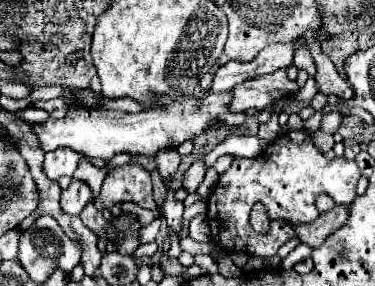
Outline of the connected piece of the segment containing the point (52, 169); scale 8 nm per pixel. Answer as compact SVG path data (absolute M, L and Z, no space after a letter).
M67 147L57 149L57 151L49 151L45 155L45 163L43 163L45 175L49 175L49 179L53 179L53 181L59 179L61 175L73 177L81 159L85 159L85 155L81 155L79 151L69 151Z

